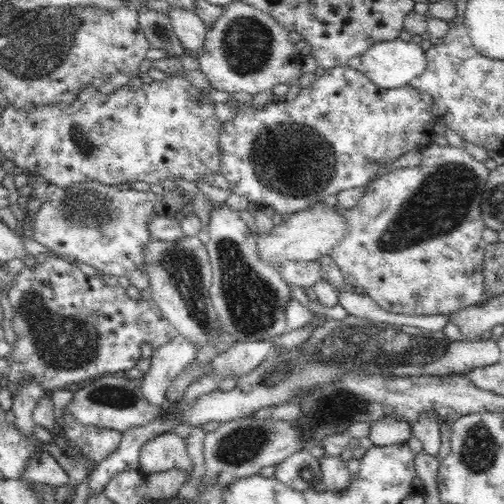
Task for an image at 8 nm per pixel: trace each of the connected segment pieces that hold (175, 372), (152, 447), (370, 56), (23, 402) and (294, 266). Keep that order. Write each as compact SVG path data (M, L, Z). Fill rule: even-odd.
M180 335L169 344L156 348L151 356L150 369L140 386L144 399L150 405L162 409L168 403L166 394L172 382L197 355L196 347Z
M174 431L148 440L139 451L139 466L144 474L180 469L192 472L193 463L186 451L186 441Z
M401 39L380 41L364 51L358 67L372 84L390 90L411 84L427 67L427 58L419 45Z
M27 381L13 398L11 411L14 415L14 422L12 425L23 437L34 436L36 424L33 420L33 413L44 393L38 383Z
M286 260L278 268L282 278L292 285L303 287L315 285L326 278L320 260Z

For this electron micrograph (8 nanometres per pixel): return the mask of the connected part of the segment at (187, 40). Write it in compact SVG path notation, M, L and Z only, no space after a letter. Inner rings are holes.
M184 9L168 10L168 16L176 38L180 41L183 54L200 57L204 54L204 40L206 40L206 27L198 14Z

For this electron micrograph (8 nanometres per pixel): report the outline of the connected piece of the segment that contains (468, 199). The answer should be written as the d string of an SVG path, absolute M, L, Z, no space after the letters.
M436 140L421 151L422 159L417 166L396 167L380 178L371 180L365 187L362 197L354 206L339 212L345 224L345 235L327 252L327 255L336 262L343 274L349 289L359 287L364 289L376 304L386 312L396 314L422 315L438 314L447 315L459 308L474 306L486 300L486 287L484 287L484 254L487 244L482 240L485 228L481 219L480 201L482 191L489 179L489 172L484 167L484 162L478 162L466 153L466 150L458 149L442 141Z

